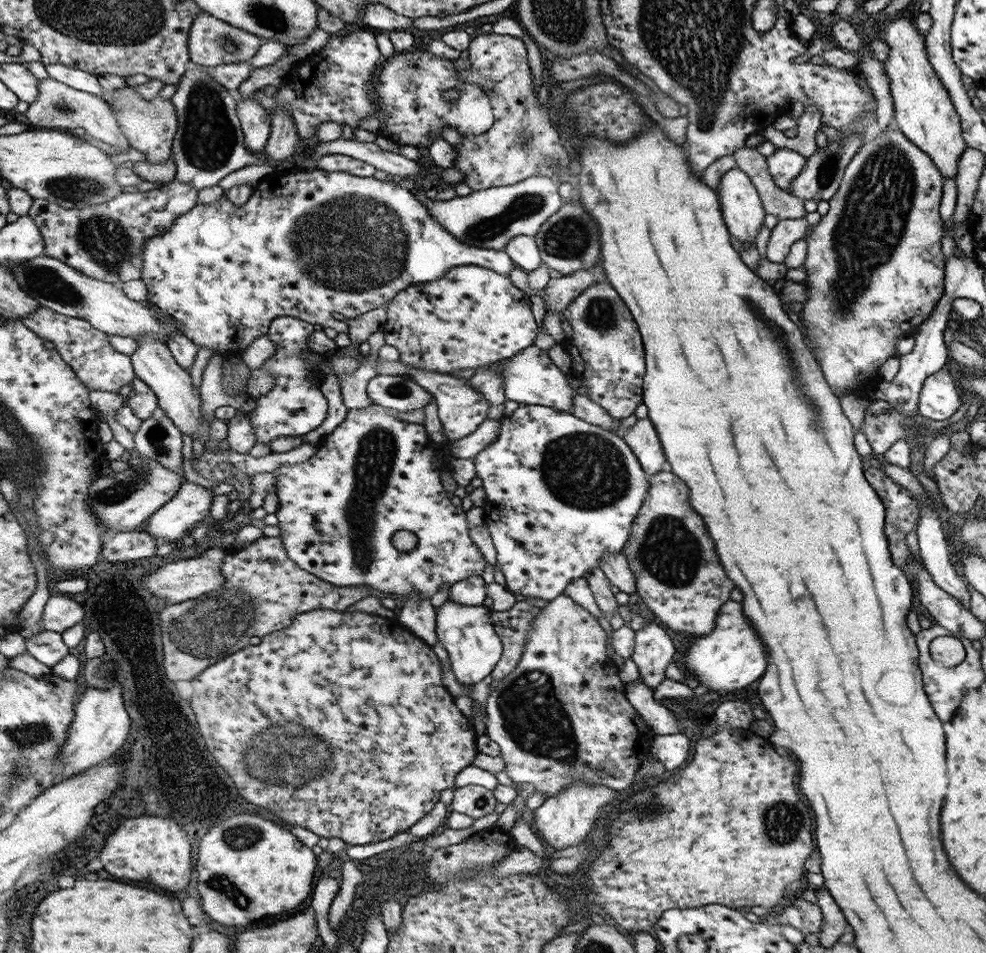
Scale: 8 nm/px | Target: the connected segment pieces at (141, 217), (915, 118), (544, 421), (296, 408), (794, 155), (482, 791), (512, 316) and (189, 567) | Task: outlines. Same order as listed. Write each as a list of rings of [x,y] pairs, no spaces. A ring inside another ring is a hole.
[[[174,180],[146,192],[124,192],[104,204],[83,209],[67,209],[44,199],[34,199],[27,215],[39,225],[46,245],[45,256],[122,290],[125,283],[141,280],[142,254],[147,240],[163,235],[179,216],[191,211],[199,203],[198,191],[193,184]]]
[[[898,17],[895,20],[888,18],[878,31],[882,35],[882,41],[890,47],[888,58],[883,63],[890,81],[890,94],[898,128],[932,159],[943,178],[952,178],[955,181],[958,159],[968,146],[948,89],[934,72],[927,51],[924,50],[925,35],[920,34],[914,19],[910,17]]]
[[[530,404],[518,407],[512,414],[500,418],[500,421],[502,425],[499,438],[473,458],[476,476],[482,480],[482,488],[486,493],[486,498],[488,498],[484,510],[490,536],[497,552],[497,564],[505,576],[508,591],[515,595],[535,596],[542,598],[542,600],[551,601],[562,595],[564,588],[575,578],[584,577],[591,568],[598,567],[600,559],[604,555],[622,552],[627,540],[631,538],[632,524],[635,523],[636,515],[639,514],[640,507],[644,499],[647,498],[649,482],[646,482],[645,470],[640,468],[638,457],[630,452],[630,445],[627,441],[618,438],[617,433],[590,424],[571,412],[565,413],[560,409]]]
[[[282,316],[276,319],[267,332],[268,338],[275,344],[276,350],[268,360],[265,360],[261,370],[271,372],[276,382],[274,382],[274,388],[270,388],[270,392],[266,396],[255,398],[256,407],[248,414],[258,444],[268,445],[275,438],[279,438],[279,436],[306,436],[309,432],[315,431],[316,428],[320,427],[327,418],[329,404],[324,393],[320,392],[319,385],[324,378],[324,374],[318,368],[308,365],[309,362],[304,362],[304,358],[302,358],[302,352],[310,352],[308,336],[312,332],[314,332],[312,324],[292,316]]]
[[[786,147],[777,148],[772,155],[767,156],[768,172],[775,185],[784,190],[788,190],[792,182],[802,174],[806,164],[807,157]]]
[[[470,784],[464,788],[455,789],[454,800],[450,806],[454,812],[477,819],[494,812],[497,803],[498,798],[488,788]]]
[[[468,264],[451,268],[439,280],[410,285],[386,304],[387,320],[382,331],[388,344],[399,350],[399,360],[414,368],[453,374],[462,368],[480,369],[519,354],[536,340],[536,320],[530,312],[530,298],[502,274],[480,265]]]
[[[212,547],[204,555],[198,558],[180,559],[156,569],[144,578],[144,586],[158,598],[168,599],[171,605],[185,600],[197,599],[202,593],[218,590],[224,584],[223,576],[219,572],[221,560],[226,556],[226,549]]]

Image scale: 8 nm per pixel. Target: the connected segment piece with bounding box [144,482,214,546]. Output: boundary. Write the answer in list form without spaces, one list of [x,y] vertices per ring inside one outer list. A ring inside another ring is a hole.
[[[184,482],[179,491],[149,518],[146,533],[150,533],[158,546],[166,543],[176,545],[183,536],[188,535],[199,522],[210,516],[214,495],[212,489],[198,484]]]

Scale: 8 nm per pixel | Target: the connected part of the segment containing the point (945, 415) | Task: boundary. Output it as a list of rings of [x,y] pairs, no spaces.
[[[940,369],[926,378],[919,395],[918,413],[930,420],[949,423],[961,413],[961,396],[951,370]]]

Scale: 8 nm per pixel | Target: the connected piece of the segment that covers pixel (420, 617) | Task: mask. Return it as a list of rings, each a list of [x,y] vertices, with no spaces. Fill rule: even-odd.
[[[410,595],[396,619],[430,646],[439,642],[438,615],[430,598]]]

